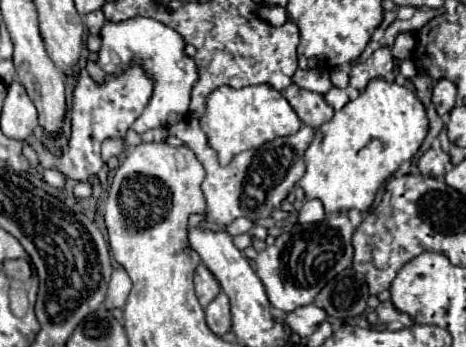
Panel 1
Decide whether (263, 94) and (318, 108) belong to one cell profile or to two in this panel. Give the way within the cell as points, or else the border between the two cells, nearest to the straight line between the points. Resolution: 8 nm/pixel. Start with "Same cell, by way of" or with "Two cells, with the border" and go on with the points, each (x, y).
Two cells, with the border (282, 92), (282, 95), (288, 100), (288, 103), (290, 103), (292, 109), (294, 109), (296, 115), (298, 115), (300, 121), (302, 121), (303, 124)

